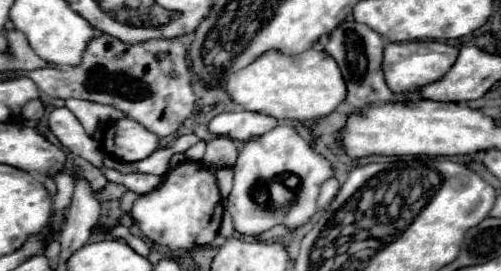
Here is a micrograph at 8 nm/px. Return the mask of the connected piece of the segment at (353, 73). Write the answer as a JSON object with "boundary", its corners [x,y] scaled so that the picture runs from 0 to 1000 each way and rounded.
{"boundary":[[[689,74],[685,89],[677,89],[661,133],[657,155],[649,170],[649,192],[661,199],[661,214],[669,214],[689,317],[693,317],[693,354],[685,369],[685,384],[701,391],[701,399],[725,399],[733,384],[764,384],[764,376],[812,376],[812,369],[840,369],[840,339],[816,339],[812,354],[788,354],[776,317],[768,310],[764,288],[764,258],[760,258],[760,221],[764,221],[764,140],[741,111],[729,89],[717,89],[709,74]]]}

